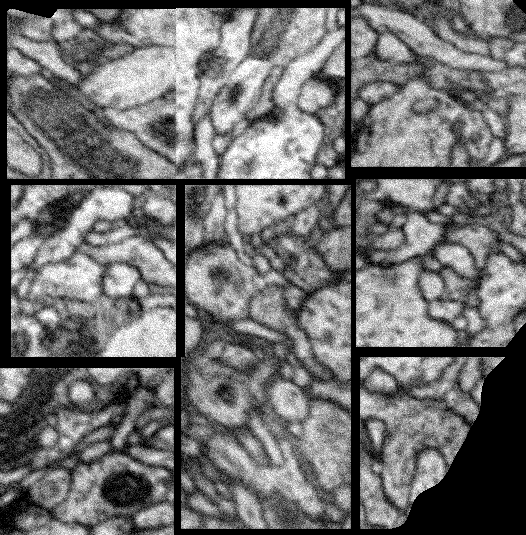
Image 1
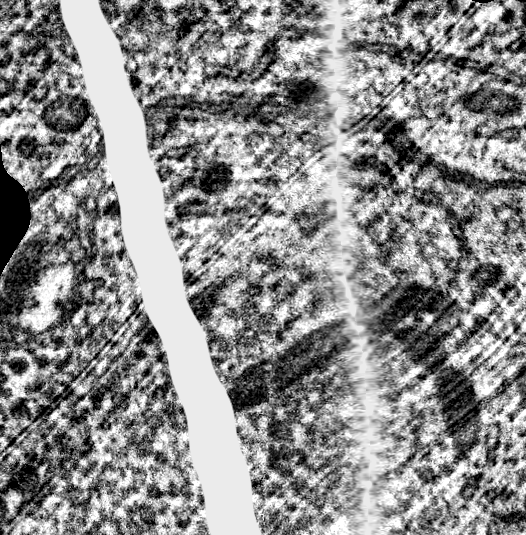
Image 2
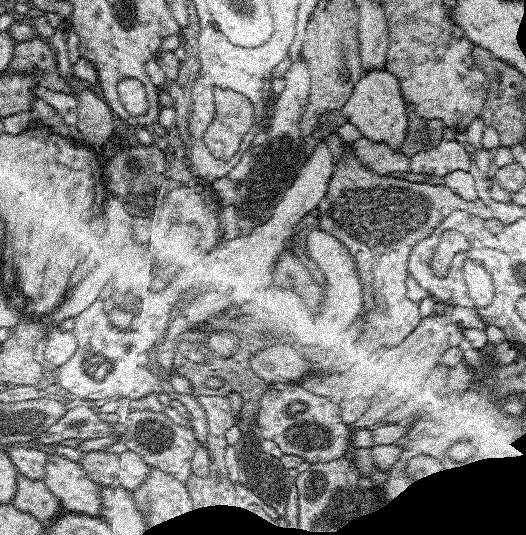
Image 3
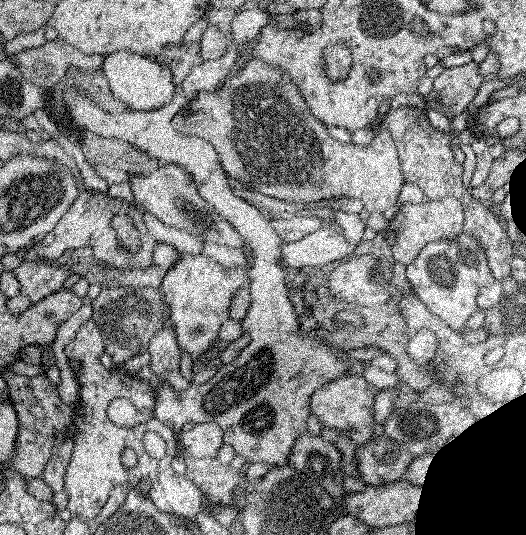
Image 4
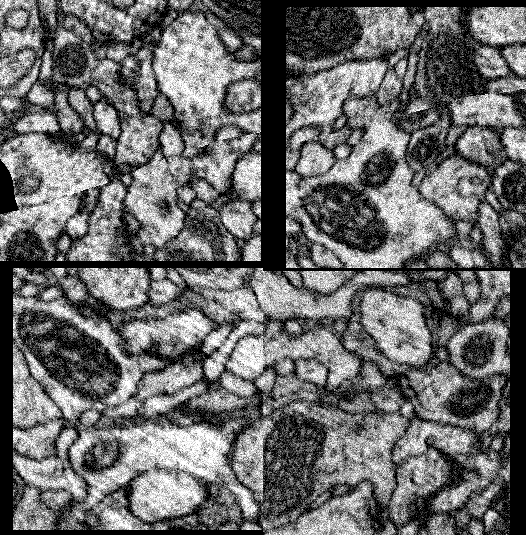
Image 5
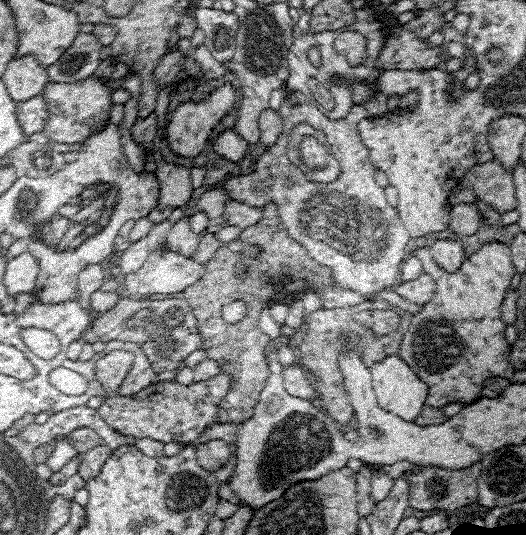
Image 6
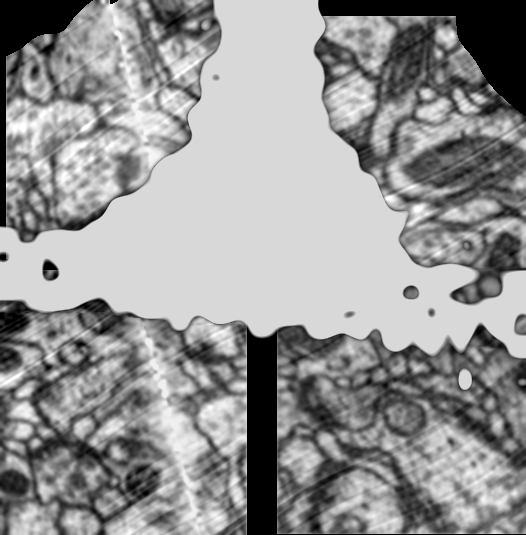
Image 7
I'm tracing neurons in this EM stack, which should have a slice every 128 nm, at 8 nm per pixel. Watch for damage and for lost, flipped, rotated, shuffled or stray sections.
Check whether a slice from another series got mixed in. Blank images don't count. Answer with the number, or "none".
2

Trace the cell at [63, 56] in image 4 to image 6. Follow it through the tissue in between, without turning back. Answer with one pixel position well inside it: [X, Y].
[384, 518]

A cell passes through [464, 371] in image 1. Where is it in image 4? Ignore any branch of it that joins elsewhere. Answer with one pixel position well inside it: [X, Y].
[77, 532]

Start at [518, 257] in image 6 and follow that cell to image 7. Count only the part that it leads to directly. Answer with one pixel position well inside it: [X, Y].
[156, 29]

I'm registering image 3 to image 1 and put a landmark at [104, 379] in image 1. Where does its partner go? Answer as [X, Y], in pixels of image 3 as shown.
[207, 364]

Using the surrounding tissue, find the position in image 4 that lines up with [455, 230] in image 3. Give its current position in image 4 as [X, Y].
[314, 58]

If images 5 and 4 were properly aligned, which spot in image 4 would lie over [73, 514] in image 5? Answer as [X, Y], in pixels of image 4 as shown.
[48, 32]

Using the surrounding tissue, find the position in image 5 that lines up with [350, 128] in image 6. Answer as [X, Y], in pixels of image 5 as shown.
[374, 472]

